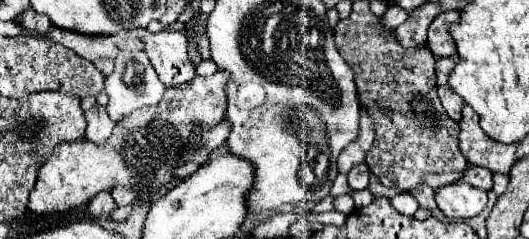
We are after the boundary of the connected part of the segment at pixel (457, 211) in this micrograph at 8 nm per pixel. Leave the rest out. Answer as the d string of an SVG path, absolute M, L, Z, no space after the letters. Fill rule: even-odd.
M447 184L437 188L435 200L447 218L471 218L485 208L487 192L469 184Z

